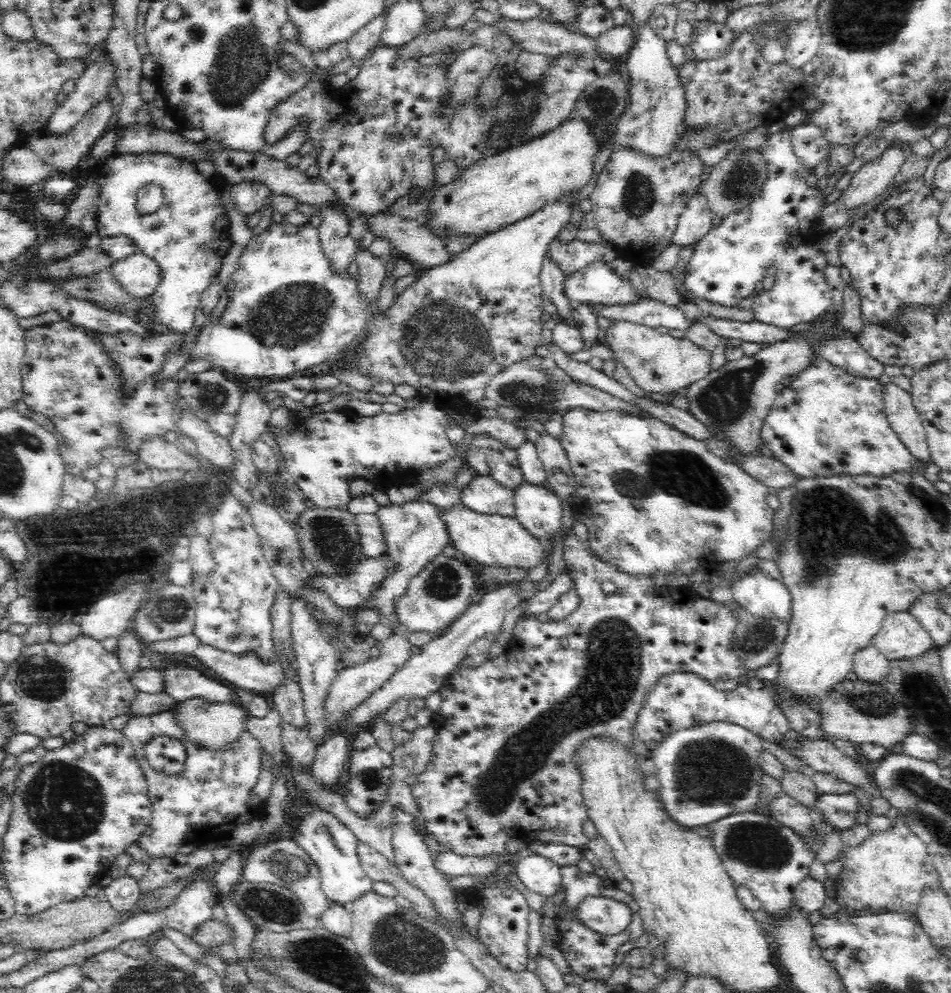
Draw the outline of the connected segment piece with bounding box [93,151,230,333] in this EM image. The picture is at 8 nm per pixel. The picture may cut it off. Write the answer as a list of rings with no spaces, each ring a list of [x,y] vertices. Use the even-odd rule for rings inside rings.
[[[124,151],[114,153],[94,170],[100,185],[97,232],[102,237],[129,236],[136,241],[140,253],[151,255],[164,270],[160,288],[151,296],[157,306],[157,322],[172,328],[176,333],[187,333],[194,327],[194,311],[201,302],[201,294],[215,273],[221,270],[221,262],[230,248],[230,221],[226,210],[220,205],[216,188],[210,180],[200,175],[188,162],[168,153],[156,151]],[[158,184],[163,201],[158,210],[143,214],[136,209],[136,193],[143,186]]]

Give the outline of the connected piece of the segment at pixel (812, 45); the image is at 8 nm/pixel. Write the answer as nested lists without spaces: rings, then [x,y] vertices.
[[[802,21],[791,34],[791,45],[785,50],[784,62],[790,69],[808,70],[821,42],[821,29],[816,21]]]

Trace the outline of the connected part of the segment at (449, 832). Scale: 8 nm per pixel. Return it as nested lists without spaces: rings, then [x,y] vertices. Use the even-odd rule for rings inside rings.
[[[561,528],[556,532],[562,536],[562,558],[566,563],[566,571],[574,579],[574,590],[579,604],[576,609],[566,618],[559,621],[540,622],[534,616],[524,616],[516,622],[513,628],[512,638],[508,650],[494,659],[482,661],[475,669],[465,668],[461,671],[457,668],[452,671],[439,688],[441,693],[441,707],[433,713],[433,726],[436,729],[434,739],[434,754],[427,764],[426,770],[417,777],[418,783],[412,786],[413,798],[418,806],[419,812],[425,822],[427,830],[433,835],[438,844],[446,850],[452,851],[460,857],[488,857],[496,861],[496,870],[488,872],[486,876],[481,874],[470,874],[476,876],[476,884],[466,893],[468,910],[476,910],[476,932],[479,942],[488,950],[488,953],[506,970],[514,974],[524,974],[527,971],[527,964],[530,956],[527,953],[528,944],[528,916],[530,907],[526,895],[515,885],[511,878],[515,872],[515,861],[512,854],[506,850],[506,842],[510,838],[522,837],[523,834],[536,834],[540,840],[546,843],[562,844],[572,846],[578,850],[585,851],[588,846],[588,836],[582,833],[582,824],[588,817],[587,806],[583,801],[583,784],[586,774],[583,773],[583,750],[588,742],[612,742],[618,750],[625,750],[625,754],[634,755],[634,738],[637,734],[637,718],[643,709],[647,696],[655,689],[660,680],[670,677],[671,674],[689,674],[700,677],[710,684],[722,680],[734,680],[746,674],[746,667],[738,659],[734,650],[728,652],[730,634],[734,630],[734,617],[732,617],[724,606],[716,604],[711,599],[696,598],[690,594],[690,599],[684,597],[680,588],[669,588],[664,585],[658,587],[651,577],[630,577],[621,573],[616,567],[606,564],[600,560],[588,547],[582,543],[574,529]]]

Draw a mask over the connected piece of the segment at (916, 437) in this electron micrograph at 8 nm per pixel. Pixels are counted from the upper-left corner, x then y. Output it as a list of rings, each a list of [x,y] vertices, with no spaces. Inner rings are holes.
[[[890,383],[883,387],[884,412],[890,428],[909,454],[920,463],[930,463],[927,432],[918,418],[909,393]]]

